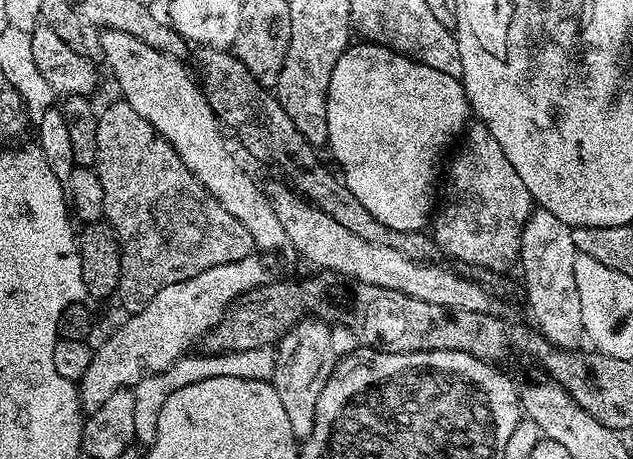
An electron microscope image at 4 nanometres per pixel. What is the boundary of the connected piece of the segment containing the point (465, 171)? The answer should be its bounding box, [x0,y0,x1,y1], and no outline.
[433,125,533,276]

